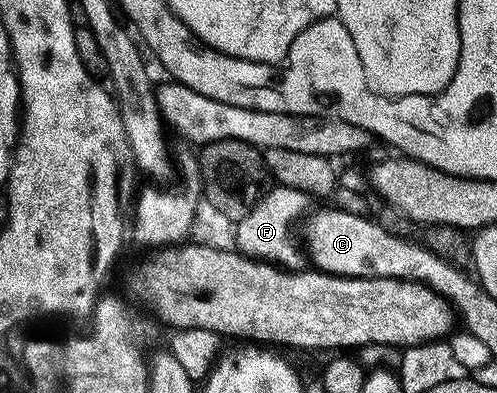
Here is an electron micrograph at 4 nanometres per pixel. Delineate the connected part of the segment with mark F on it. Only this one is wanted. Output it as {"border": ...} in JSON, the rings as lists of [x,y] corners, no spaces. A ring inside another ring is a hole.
{"border":[[[280,186],[272,187],[261,198],[260,204],[236,225],[238,253],[260,262],[268,262],[269,265],[280,266],[281,269],[293,273],[304,273],[308,269],[309,258],[302,249],[300,251],[295,246],[291,238],[291,228],[294,222],[312,209],[311,205],[313,200],[305,193]]]}

